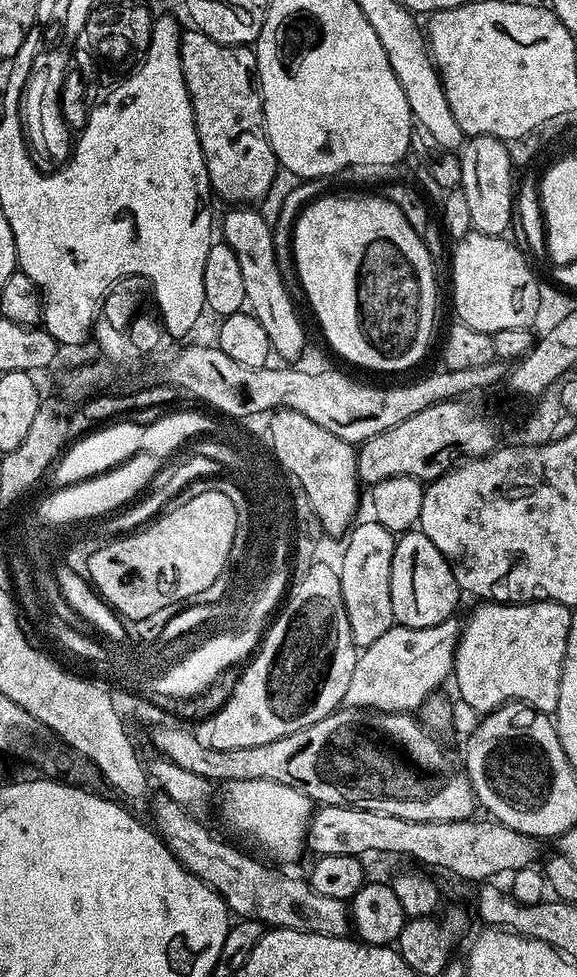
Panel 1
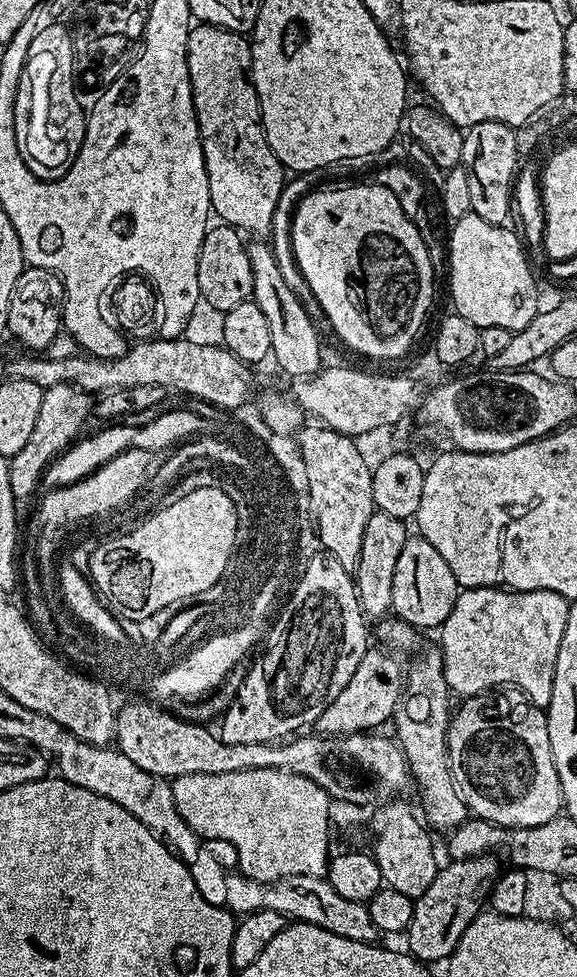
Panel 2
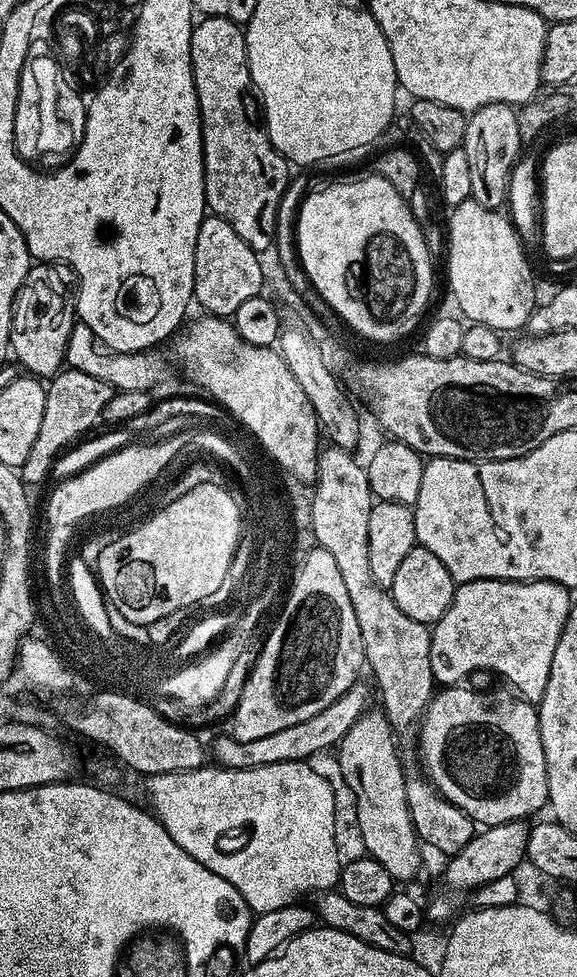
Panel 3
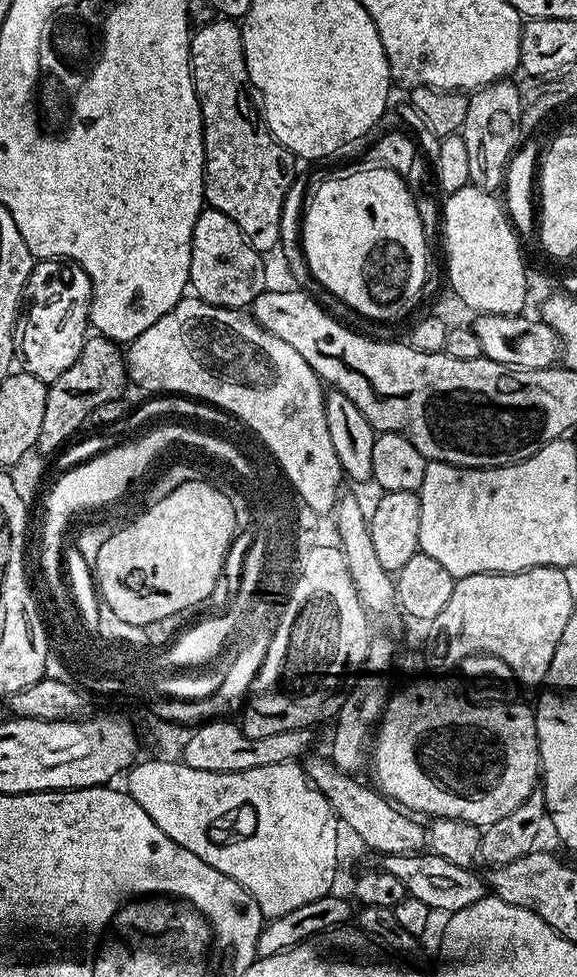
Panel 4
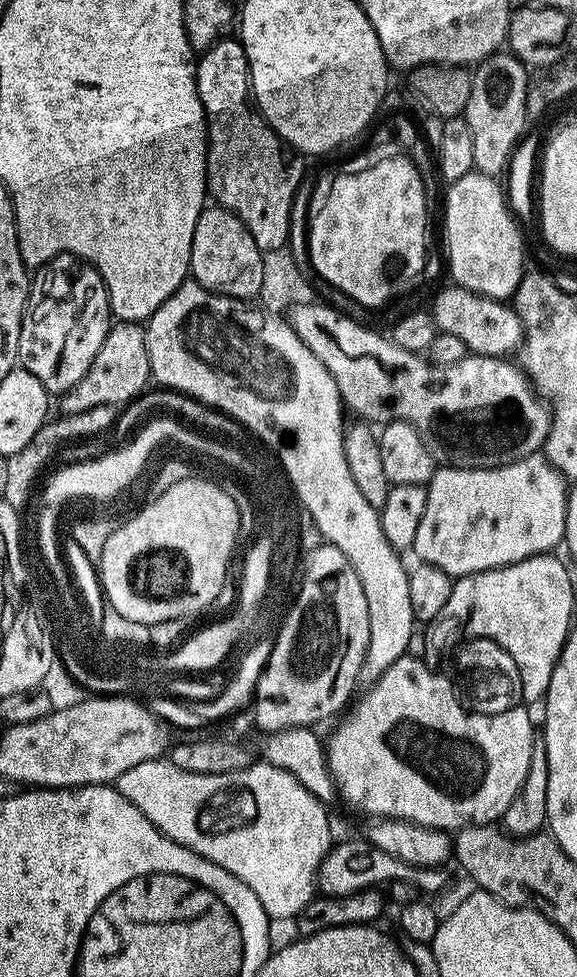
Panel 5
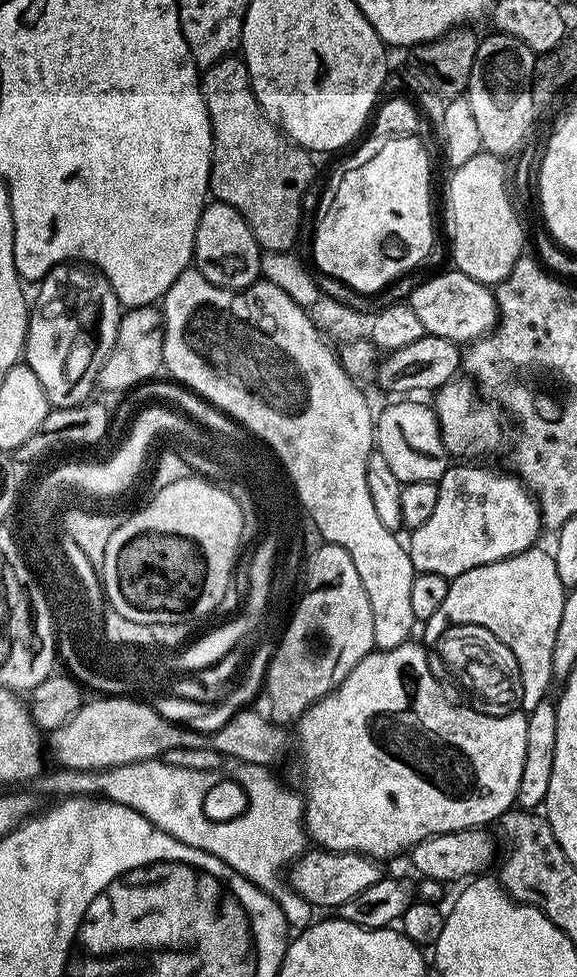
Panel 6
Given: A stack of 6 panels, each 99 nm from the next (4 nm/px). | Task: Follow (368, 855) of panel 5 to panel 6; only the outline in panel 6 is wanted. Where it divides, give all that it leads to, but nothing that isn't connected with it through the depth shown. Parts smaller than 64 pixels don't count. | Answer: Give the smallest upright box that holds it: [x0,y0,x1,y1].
[286,846,386,910]

